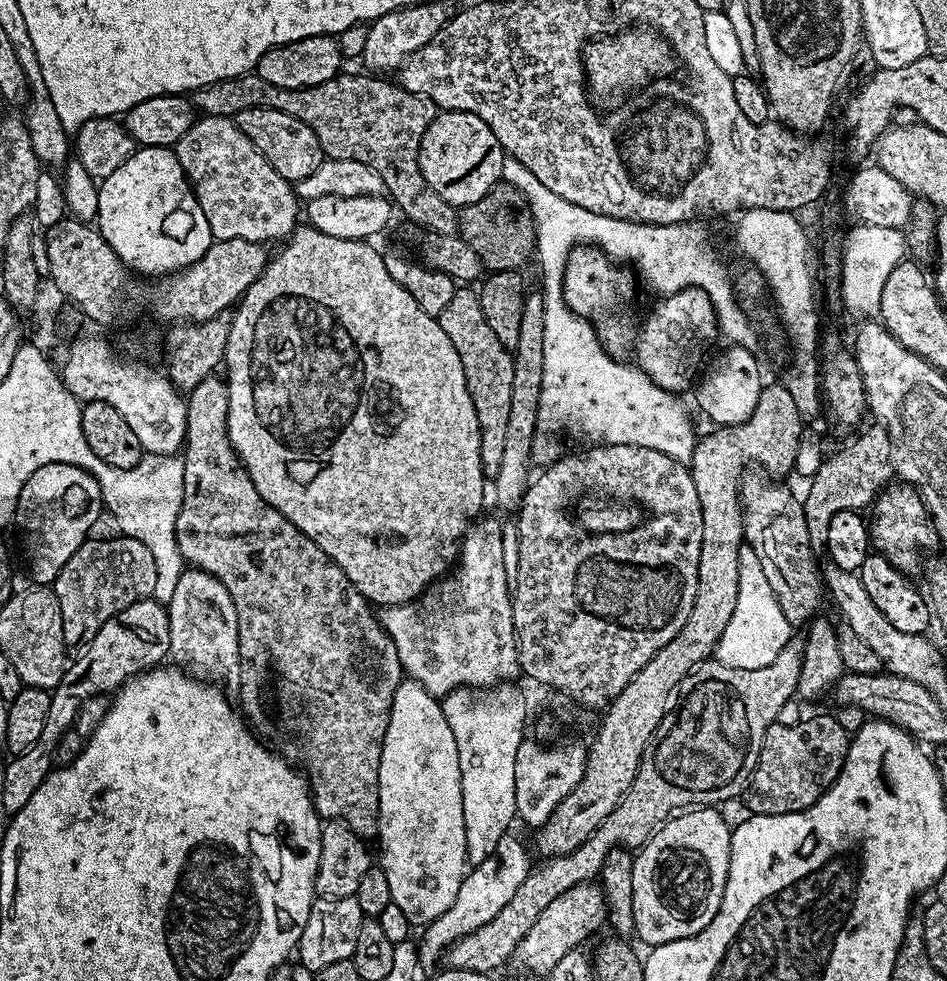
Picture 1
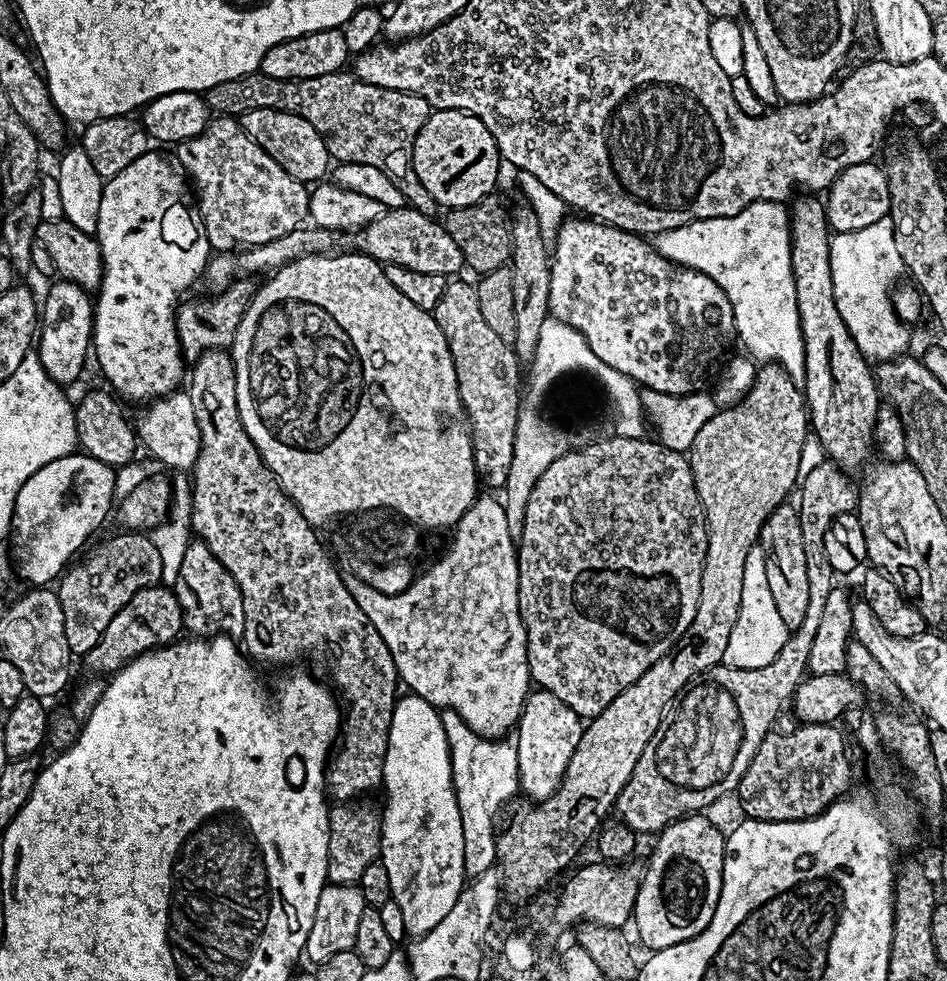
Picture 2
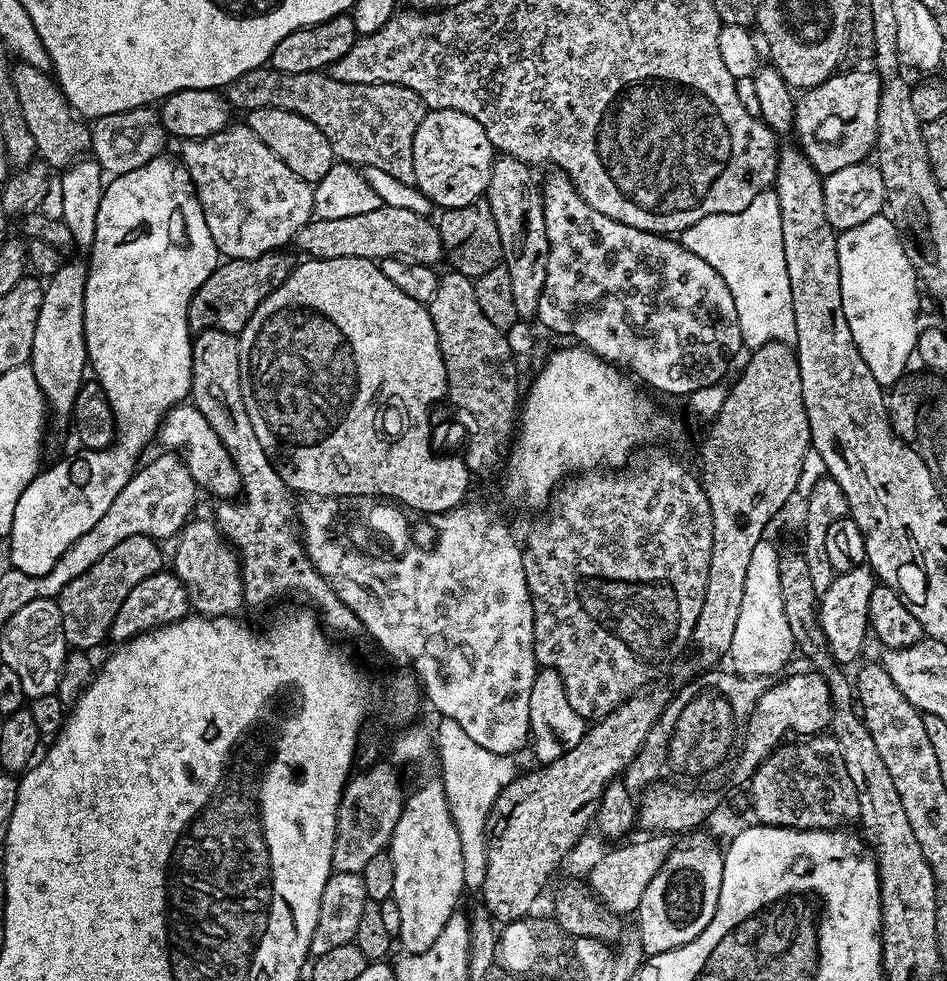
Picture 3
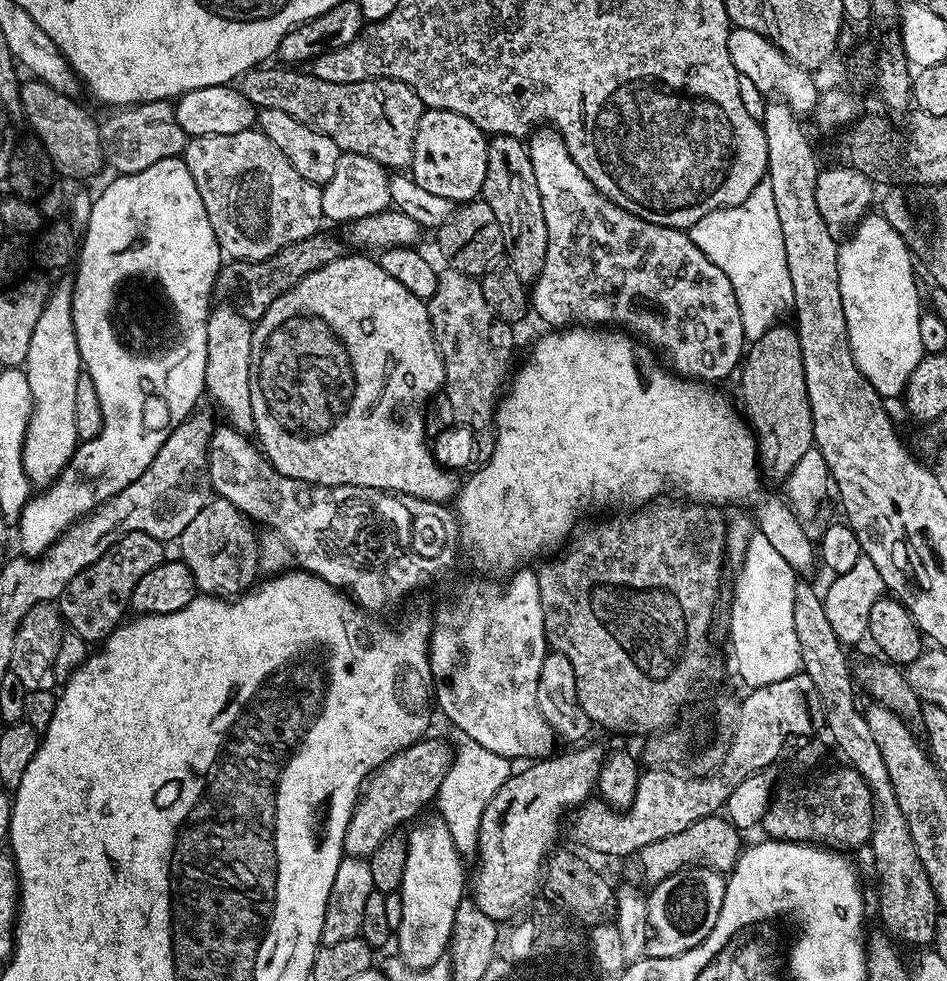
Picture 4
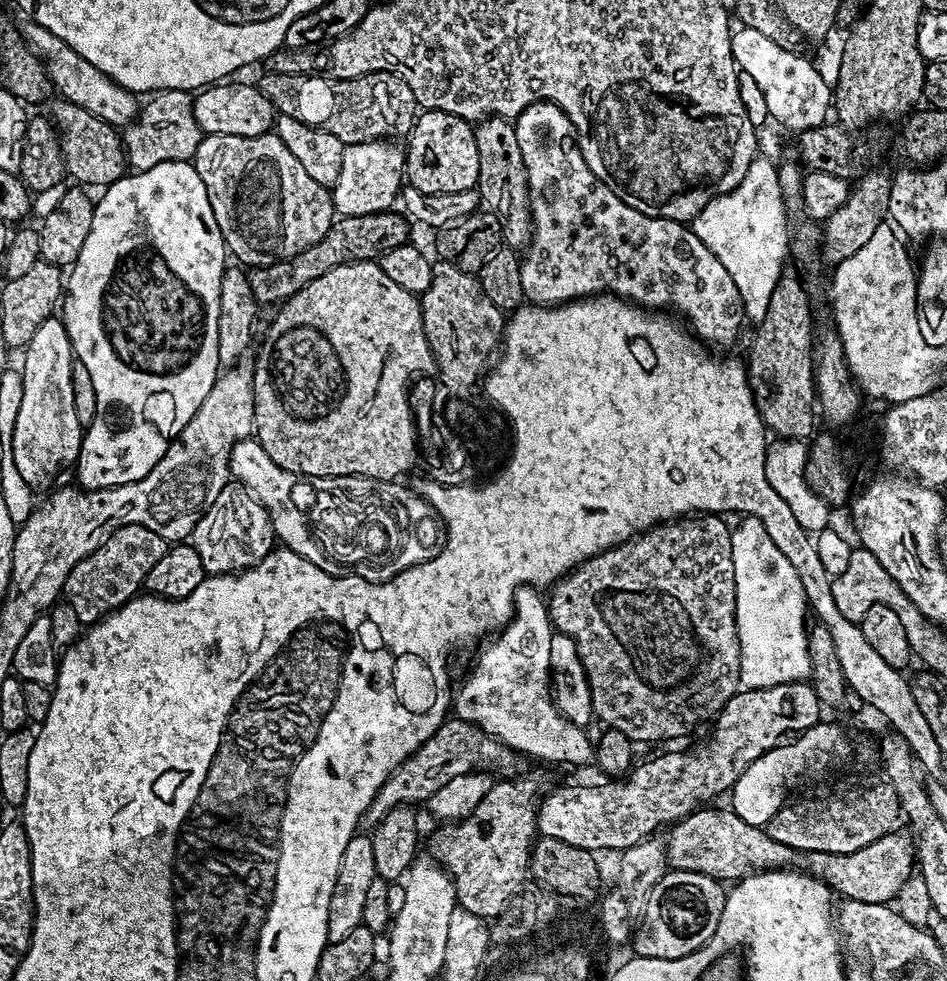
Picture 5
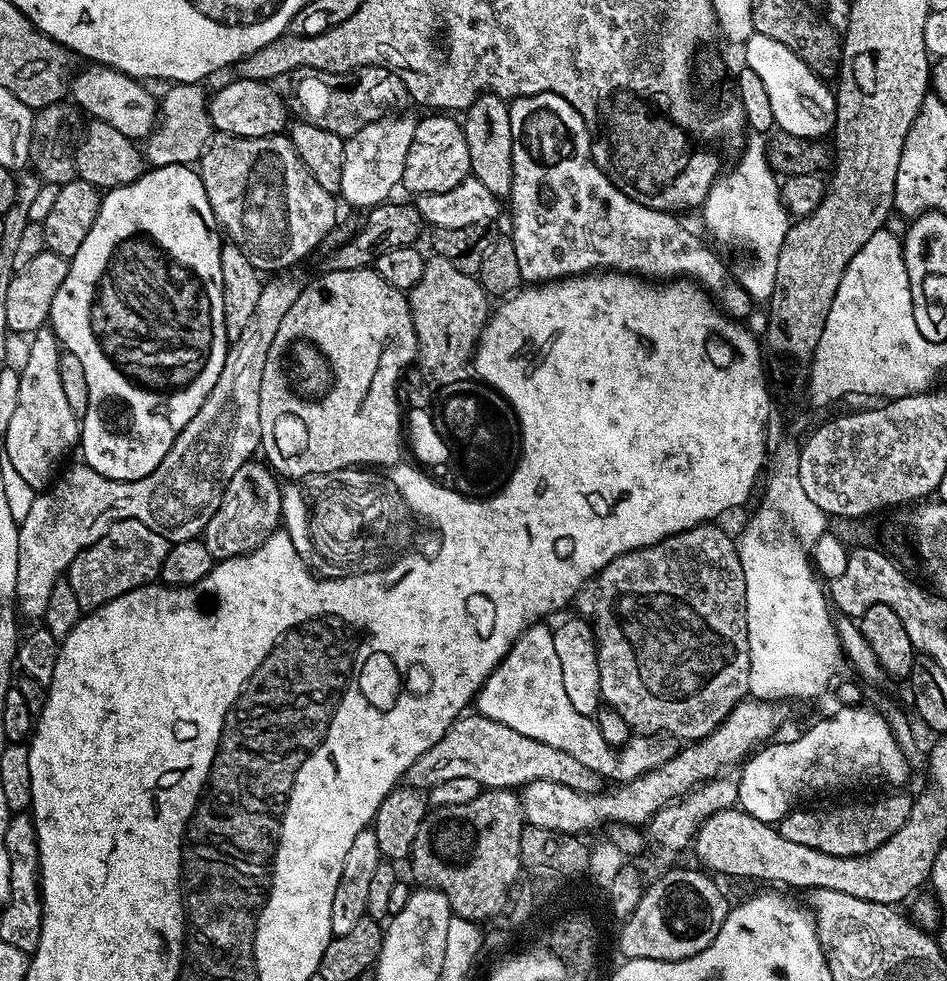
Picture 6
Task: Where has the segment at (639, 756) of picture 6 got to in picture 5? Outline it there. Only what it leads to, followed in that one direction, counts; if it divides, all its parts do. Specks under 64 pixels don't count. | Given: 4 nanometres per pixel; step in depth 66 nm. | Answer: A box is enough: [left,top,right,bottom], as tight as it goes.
[454,586,594,765]

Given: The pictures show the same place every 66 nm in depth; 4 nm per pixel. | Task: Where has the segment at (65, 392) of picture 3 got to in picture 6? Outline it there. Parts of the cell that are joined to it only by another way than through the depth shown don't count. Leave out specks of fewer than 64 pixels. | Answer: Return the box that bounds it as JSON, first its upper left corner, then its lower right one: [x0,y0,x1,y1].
[4,326,81,492]

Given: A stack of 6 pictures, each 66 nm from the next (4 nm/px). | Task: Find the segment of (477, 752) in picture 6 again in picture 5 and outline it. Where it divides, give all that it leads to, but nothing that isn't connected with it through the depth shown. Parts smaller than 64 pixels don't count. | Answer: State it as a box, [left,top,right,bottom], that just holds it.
[363,718,518,826]

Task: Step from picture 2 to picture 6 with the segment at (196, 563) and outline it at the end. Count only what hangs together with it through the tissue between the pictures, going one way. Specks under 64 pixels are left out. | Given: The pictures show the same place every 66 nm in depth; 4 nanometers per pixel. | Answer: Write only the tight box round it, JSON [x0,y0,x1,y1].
[202,463,281,561]

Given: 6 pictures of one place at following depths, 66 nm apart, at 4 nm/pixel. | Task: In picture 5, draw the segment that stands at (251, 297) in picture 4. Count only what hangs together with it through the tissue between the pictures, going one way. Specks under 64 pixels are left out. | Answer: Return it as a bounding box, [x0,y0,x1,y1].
[248,210,409,305]

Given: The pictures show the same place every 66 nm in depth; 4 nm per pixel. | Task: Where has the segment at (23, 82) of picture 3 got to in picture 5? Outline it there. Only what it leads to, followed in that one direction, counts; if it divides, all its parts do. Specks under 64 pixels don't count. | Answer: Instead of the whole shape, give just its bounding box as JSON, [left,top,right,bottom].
[50,98,126,186]

